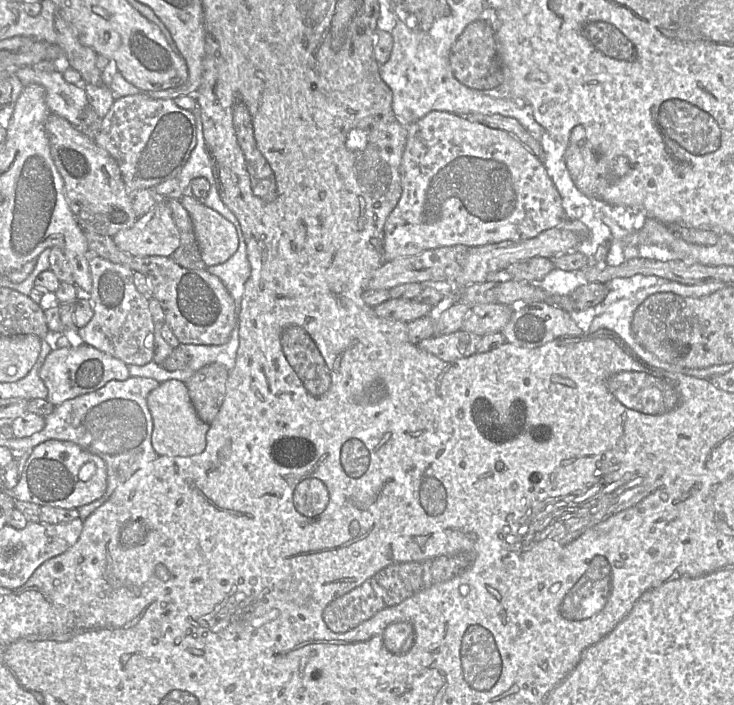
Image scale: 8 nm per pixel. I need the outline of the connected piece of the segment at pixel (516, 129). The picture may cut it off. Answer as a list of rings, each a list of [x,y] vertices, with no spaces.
[[[473,113],[469,115],[460,115],[460,116],[465,116],[470,121],[483,124],[490,128],[500,129],[502,131],[507,132],[508,134],[516,138],[518,141],[520,141],[531,153],[533,153],[543,162],[543,149],[539,141],[532,134],[530,134],[515,118],[501,116],[497,114],[480,114],[480,113]]]

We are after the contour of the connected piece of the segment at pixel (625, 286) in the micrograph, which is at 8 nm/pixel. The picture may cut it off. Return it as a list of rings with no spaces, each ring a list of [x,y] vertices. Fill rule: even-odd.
[[[633,275],[626,278],[615,278],[606,283],[609,293],[605,299],[596,305],[597,315],[602,313],[613,302],[629,298],[633,296],[637,291],[657,285],[663,279],[654,275]]]

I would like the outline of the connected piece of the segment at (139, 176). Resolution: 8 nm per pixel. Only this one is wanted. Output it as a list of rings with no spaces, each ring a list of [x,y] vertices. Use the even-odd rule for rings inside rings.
[[[146,92],[116,98],[102,118],[94,142],[117,162],[128,191],[153,189],[158,184],[176,178],[196,145],[195,113],[178,107],[172,99],[153,99]]]

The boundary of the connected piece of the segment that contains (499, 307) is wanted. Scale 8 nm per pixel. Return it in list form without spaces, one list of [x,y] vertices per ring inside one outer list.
[[[484,303],[471,307],[463,321],[461,330],[472,332],[481,337],[495,332],[501,332],[510,320],[513,310],[510,305],[501,303]]]

